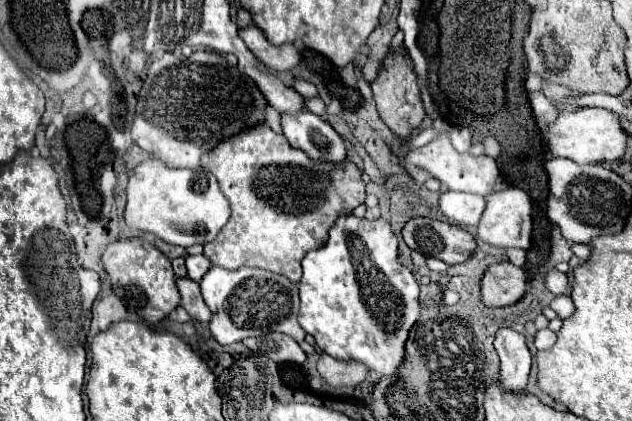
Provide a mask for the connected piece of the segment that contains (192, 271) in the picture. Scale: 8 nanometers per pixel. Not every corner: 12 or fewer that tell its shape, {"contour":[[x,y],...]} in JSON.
{"contour":[[205,255],[187,257],[189,277],[197,283],[209,271]]}

